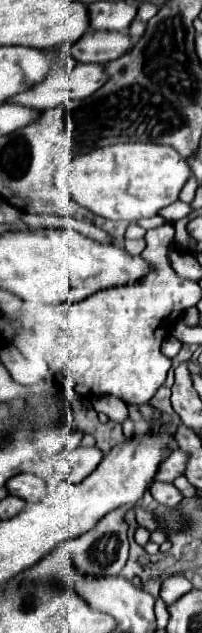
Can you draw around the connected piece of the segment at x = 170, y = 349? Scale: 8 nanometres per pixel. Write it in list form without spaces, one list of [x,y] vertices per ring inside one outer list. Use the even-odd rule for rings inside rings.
[[[170,336],[170,338],[166,338],[166,340],[162,342],[162,352],[164,352],[168,358],[174,358],[174,356],[180,352],[180,348],[182,348],[182,342],[176,340],[174,336]]]

